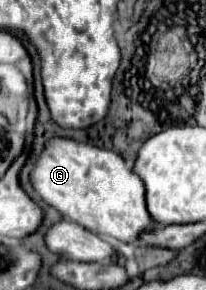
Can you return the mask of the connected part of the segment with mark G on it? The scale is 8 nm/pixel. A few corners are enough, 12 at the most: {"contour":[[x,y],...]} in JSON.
{"contour":[[51,139],[31,173],[45,203],[97,235],[157,227],[113,151]]}

